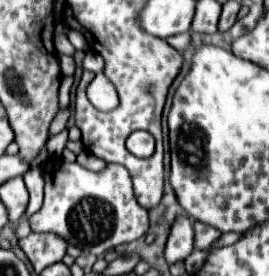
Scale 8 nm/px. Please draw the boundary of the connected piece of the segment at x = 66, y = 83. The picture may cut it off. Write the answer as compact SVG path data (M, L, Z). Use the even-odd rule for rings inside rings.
M67 76L63 77L61 79L61 85L60 85L60 110L64 110L64 108L68 108L68 92L70 92L70 89L74 83L74 77L73 76Z

